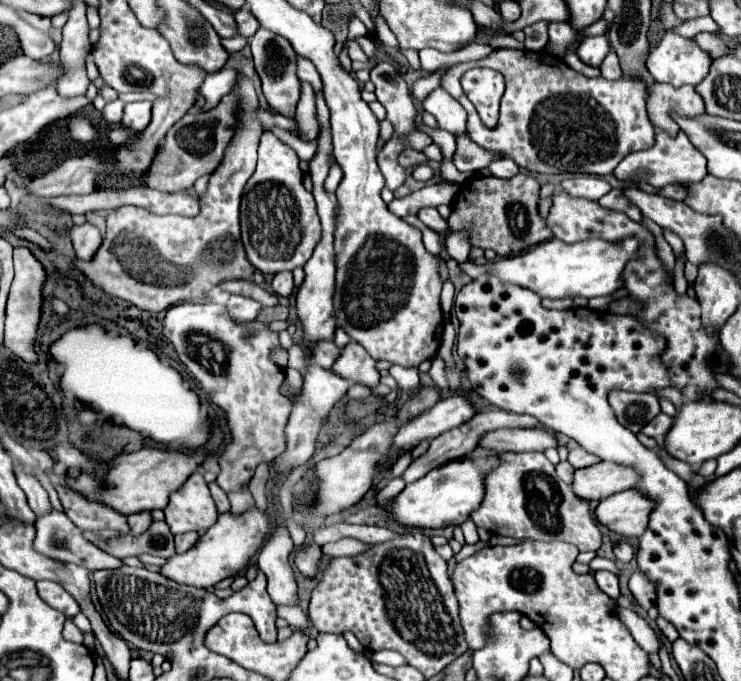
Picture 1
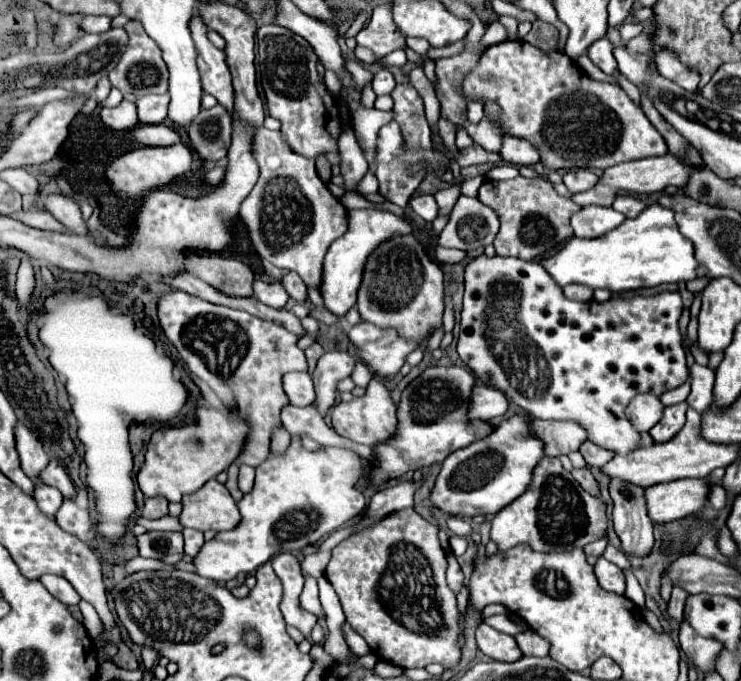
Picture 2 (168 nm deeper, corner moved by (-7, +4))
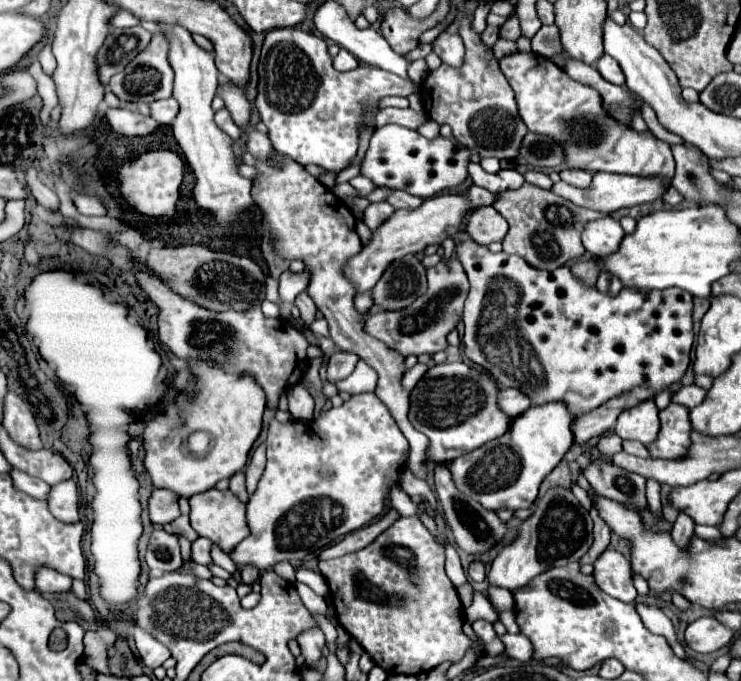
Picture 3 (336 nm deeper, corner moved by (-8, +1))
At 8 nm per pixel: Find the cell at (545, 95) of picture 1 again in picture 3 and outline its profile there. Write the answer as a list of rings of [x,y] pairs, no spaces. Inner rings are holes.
[[[514,52],[500,60],[500,68],[514,90],[518,114],[526,128],[558,142],[564,152],[566,168],[664,178],[674,176],[674,158],[668,142],[658,140],[650,130],[636,132],[612,118],[604,110],[598,90],[568,78],[568,74],[560,70],[550,58],[534,52]]]

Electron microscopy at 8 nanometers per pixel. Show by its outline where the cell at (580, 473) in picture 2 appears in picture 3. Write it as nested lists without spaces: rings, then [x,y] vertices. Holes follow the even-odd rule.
[[[588,494],[588,498],[590,498],[590,502],[592,502],[592,508],[590,508],[590,516],[592,516],[592,520],[594,520],[594,544],[590,546],[590,550],[586,552],[586,556],[582,556],[582,564],[594,564],[596,562],[596,558],[608,548],[608,544],[610,544],[610,534],[612,534],[612,530],[610,530],[610,526],[606,526],[606,522],[600,518],[600,514],[598,514],[598,510],[594,510],[596,508],[596,498],[594,496],[590,496]]]

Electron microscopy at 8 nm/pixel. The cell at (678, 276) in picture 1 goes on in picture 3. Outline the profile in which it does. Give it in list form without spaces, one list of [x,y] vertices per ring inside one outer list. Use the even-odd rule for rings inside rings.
[[[690,384],[690,386],[682,386],[682,388],[674,394],[672,400],[678,402],[678,404],[682,404],[682,406],[686,406],[686,408],[694,408],[694,406],[698,406],[698,404],[704,402],[706,392],[708,392],[708,390],[696,386],[696,384]]]

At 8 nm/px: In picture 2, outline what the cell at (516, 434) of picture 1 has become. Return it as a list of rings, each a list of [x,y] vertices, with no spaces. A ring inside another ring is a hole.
[[[533,419],[531,431],[545,441],[545,453],[549,457],[559,457],[577,451],[579,445],[587,439],[585,429],[573,421]]]

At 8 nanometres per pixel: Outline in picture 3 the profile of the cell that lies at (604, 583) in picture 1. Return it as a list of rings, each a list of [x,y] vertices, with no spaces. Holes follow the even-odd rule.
[[[604,550],[594,562],[594,580],[600,590],[622,602],[634,602],[638,592],[632,584],[630,562],[616,550]]]

